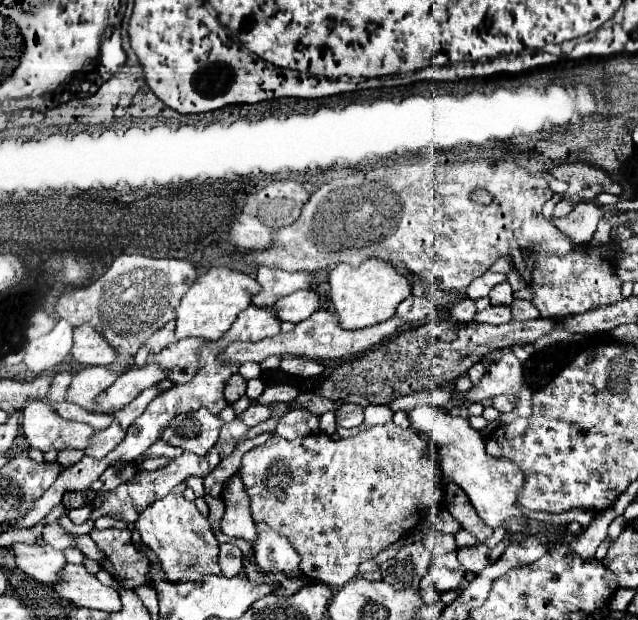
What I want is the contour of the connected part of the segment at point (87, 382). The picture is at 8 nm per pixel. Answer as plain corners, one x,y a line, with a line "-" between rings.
112,366
110,368
82,368
76,372
70,388
68,388
68,394
66,394
66,400
94,412
98,408
98,396
110,386
114,384
114,380
120,376
120,370
114,370

